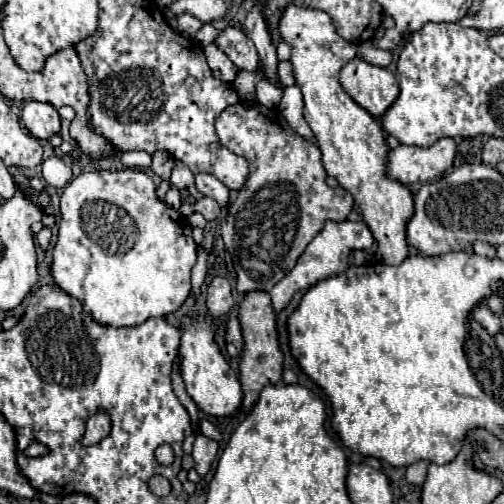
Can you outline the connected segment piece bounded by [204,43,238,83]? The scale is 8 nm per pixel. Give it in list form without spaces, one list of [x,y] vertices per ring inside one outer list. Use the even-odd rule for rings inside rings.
[[[214,43],[206,45],[204,53],[206,53],[208,65],[210,65],[210,69],[212,69],[212,73],[214,73],[216,79],[222,79],[226,83],[232,83],[236,79],[236,73],[238,73],[236,65]]]

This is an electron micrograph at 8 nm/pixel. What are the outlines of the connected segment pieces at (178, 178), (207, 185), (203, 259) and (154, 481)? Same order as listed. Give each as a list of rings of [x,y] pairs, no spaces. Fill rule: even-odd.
[[[176,163],[170,175],[170,187],[174,189],[184,189],[194,185],[194,173],[184,165],[184,163]]]
[[[196,173],[196,189],[206,195],[206,197],[212,197],[218,205],[224,205],[228,203],[228,189],[210,173]]]
[[[198,245],[197,247],[197,262],[192,271],[192,293],[194,297],[198,299],[200,297],[200,289],[204,285],[204,279],[206,279],[206,273],[208,273],[208,253],[205,249]]]
[[[162,475],[150,477],[148,487],[150,487],[150,491],[152,491],[154,495],[158,495],[158,497],[164,497],[164,495],[170,493],[170,483],[168,483],[168,479],[164,479]]]

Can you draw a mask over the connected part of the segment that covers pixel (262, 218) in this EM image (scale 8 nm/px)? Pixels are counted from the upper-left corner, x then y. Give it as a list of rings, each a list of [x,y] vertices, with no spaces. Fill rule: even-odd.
[[[230,105],[216,119],[216,133],[230,151],[244,157],[250,165],[248,181],[230,203],[228,215],[220,225],[238,275],[236,291],[240,297],[250,291],[268,293],[294,269],[298,257],[324,229],[326,221],[346,221],[354,199],[342,187],[328,187],[320,149],[292,131],[278,109]]]

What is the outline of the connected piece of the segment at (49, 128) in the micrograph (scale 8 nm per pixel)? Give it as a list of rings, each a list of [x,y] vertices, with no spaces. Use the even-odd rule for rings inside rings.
[[[28,101],[22,107],[20,119],[24,127],[36,137],[36,139],[48,139],[60,131],[60,117],[54,107],[48,103],[38,103],[38,101]]]

